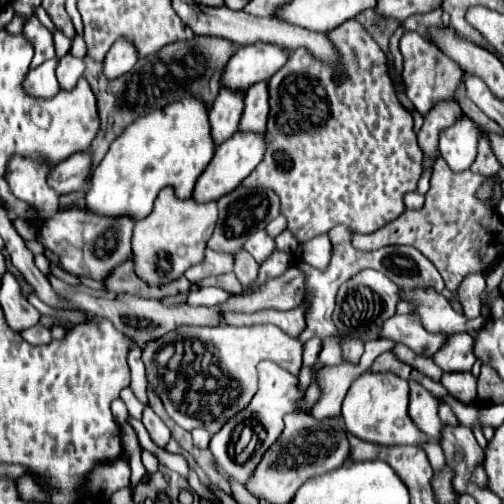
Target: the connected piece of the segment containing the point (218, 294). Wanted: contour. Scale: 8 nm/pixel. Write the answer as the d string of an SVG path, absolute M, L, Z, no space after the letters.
M206 287L206 289L198 289L198 291L190 291L186 301L190 305L206 305L206 307L210 307L210 305L218 305L218 303L222 303L226 299L230 299L230 295L226 291L216 289L216 287Z

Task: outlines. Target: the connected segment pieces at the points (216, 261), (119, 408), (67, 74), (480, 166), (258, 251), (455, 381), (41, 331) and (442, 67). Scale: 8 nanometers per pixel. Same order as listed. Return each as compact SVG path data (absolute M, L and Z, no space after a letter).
M206 249L204 261L198 263L198 265L192 265L192 267L186 271L186 279L188 279L190 283L198 283L198 281L202 281L202 279L206 279L206 277L212 277L212 275L230 273L232 269L234 269L234 255Z
M118 398L112 402L111 411L115 421L120 426L122 426L125 423L129 416L126 405L121 398Z
M66 55L60 59L60 65L56 69L56 75L58 75L58 81L60 81L60 87L62 89L74 89L76 81L82 77L86 65L84 65L84 59L78 59L74 55Z
M480 139L480 143L478 143L478 157L476 157L476 161L472 163L470 171L472 171L472 173L480 173L480 175L484 175L484 177L496 175L496 173L500 171L500 163L498 163L498 159L494 157L494 153L492 153L492 149L490 149L490 145L488 145L486 139Z
M262 229L262 231L256 231L248 237L248 241L242 245L244 251L248 251L258 265L262 265L274 251L276 251L276 243L274 239Z
M444 373L442 385L464 405L474 405L478 401L476 379L472 377L472 373Z
M36 325L36 327L30 327L30 329L26 329L24 333L22 333L22 337L30 343L30 345L48 345L50 341L52 341L52 337L50 337L50 331L48 329L44 329L42 325Z
M406 31L400 39L400 51L404 55L402 77L406 83L406 95L416 105L418 113L426 115L436 103L452 101L456 97L456 91L462 85L466 73L460 69L460 65L456 65L450 57L446 57L436 45L432 45L414 31Z

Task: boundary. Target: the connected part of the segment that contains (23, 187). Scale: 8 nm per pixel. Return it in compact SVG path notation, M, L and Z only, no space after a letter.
M14 157L8 161L8 173L4 175L10 191L26 201L46 221L58 211L58 193L48 185L48 167L28 157Z

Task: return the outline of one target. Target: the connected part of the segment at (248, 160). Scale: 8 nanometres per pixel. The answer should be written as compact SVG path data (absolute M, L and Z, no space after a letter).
M252 131L234 133L228 141L224 141L222 145L216 147L212 163L208 165L208 169L200 175L200 181L196 183L196 189L192 195L194 201L200 201L200 203L216 201L216 199L224 197L226 193L230 193L232 189L236 189L254 171L254 167L264 159L264 149L266 149L264 135L252 133Z

